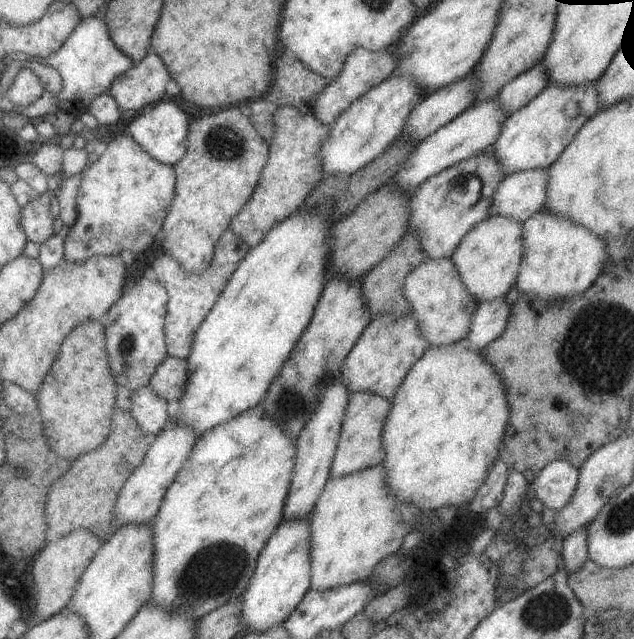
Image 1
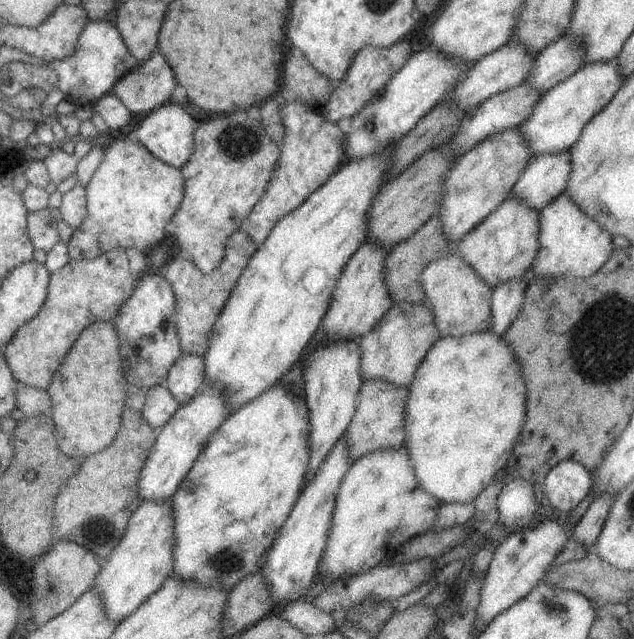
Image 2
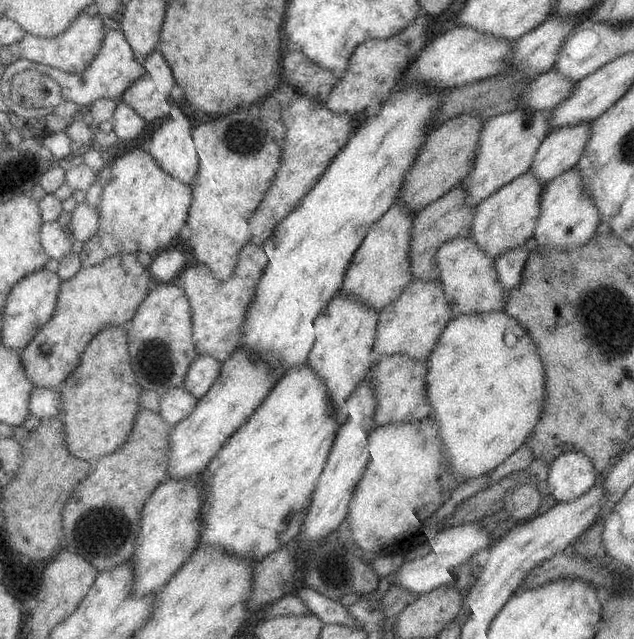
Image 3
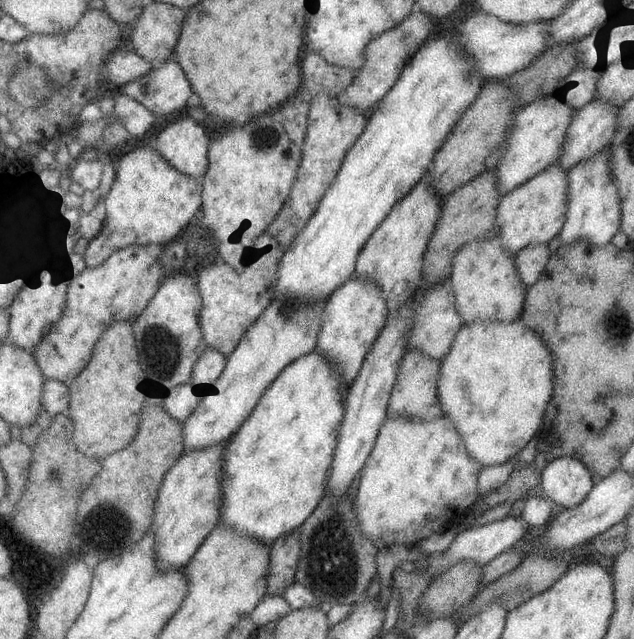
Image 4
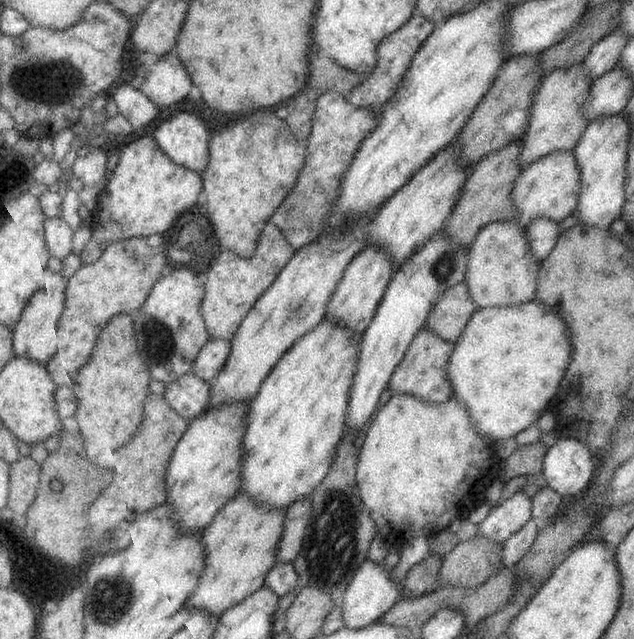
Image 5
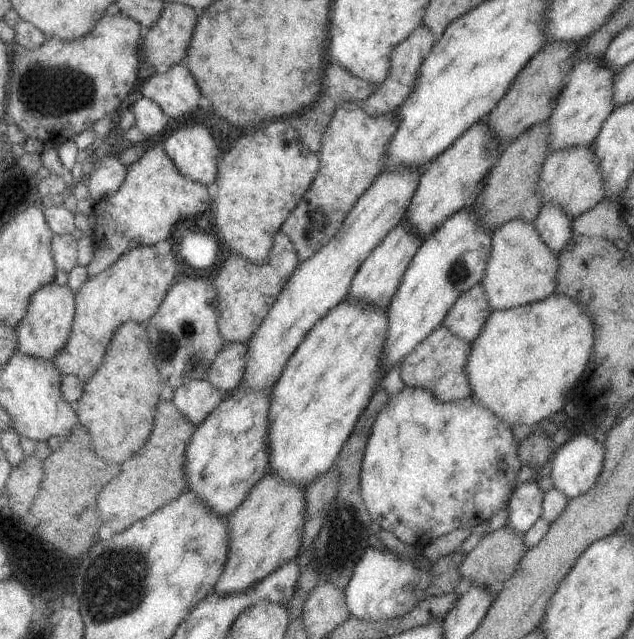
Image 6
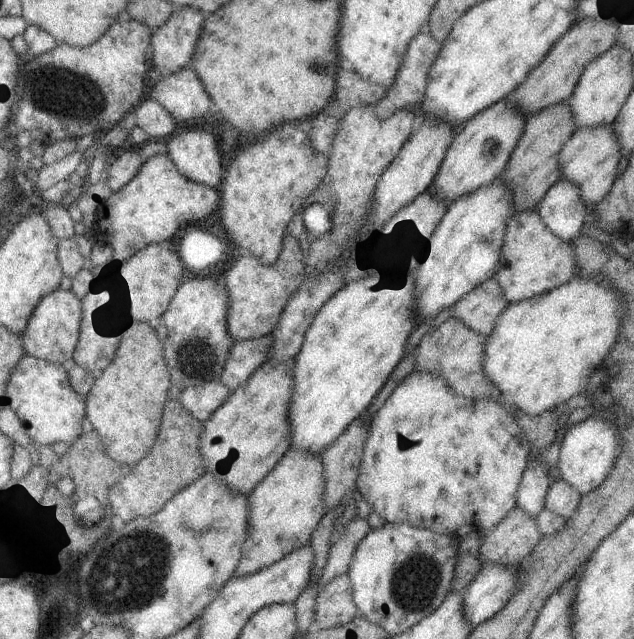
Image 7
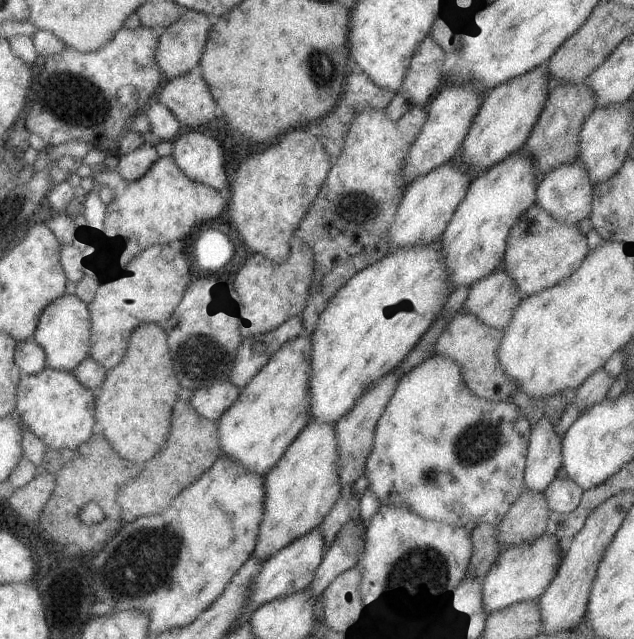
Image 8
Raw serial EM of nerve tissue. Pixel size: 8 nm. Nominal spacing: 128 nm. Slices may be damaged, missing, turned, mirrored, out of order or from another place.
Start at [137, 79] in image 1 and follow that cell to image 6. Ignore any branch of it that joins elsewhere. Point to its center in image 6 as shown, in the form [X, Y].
[176, 93]

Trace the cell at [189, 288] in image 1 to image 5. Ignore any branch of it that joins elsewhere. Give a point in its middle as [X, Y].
[233, 285]

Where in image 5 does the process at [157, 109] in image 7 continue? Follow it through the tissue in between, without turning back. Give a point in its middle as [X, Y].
[140, 112]

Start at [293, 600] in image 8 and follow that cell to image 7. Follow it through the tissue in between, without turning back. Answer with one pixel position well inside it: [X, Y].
[266, 635]

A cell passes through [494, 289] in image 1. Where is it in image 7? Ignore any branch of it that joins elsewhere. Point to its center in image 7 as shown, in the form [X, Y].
[591, 159]

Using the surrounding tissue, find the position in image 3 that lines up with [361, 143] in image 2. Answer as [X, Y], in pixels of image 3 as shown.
[358, 135]

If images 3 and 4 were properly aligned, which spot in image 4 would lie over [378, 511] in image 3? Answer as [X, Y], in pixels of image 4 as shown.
[376, 510]

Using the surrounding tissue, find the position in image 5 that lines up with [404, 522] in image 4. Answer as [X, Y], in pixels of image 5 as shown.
[399, 516]

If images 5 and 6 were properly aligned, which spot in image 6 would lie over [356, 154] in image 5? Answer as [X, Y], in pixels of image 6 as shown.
[359, 161]

